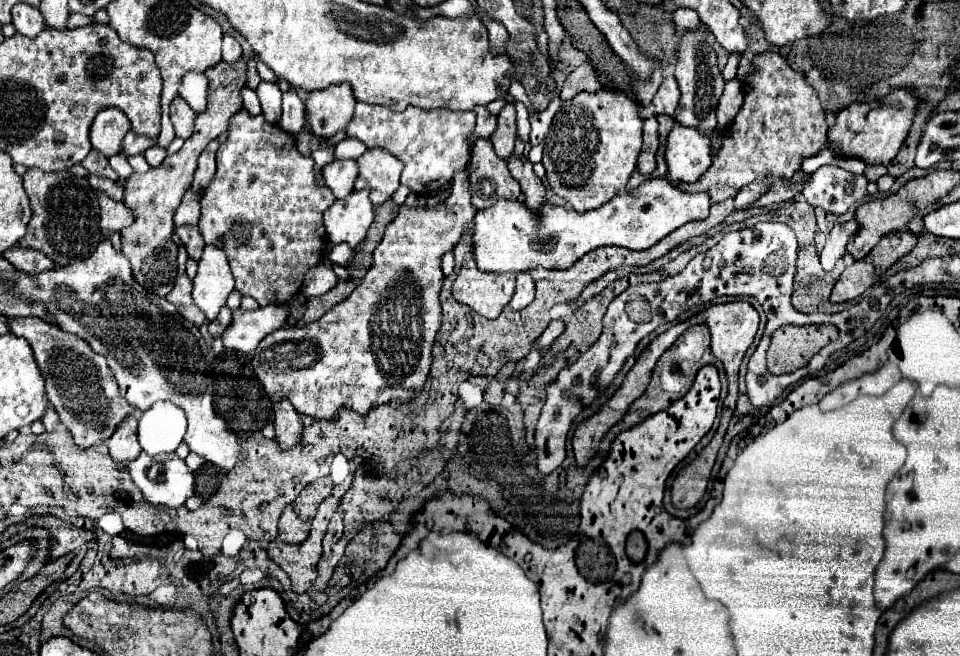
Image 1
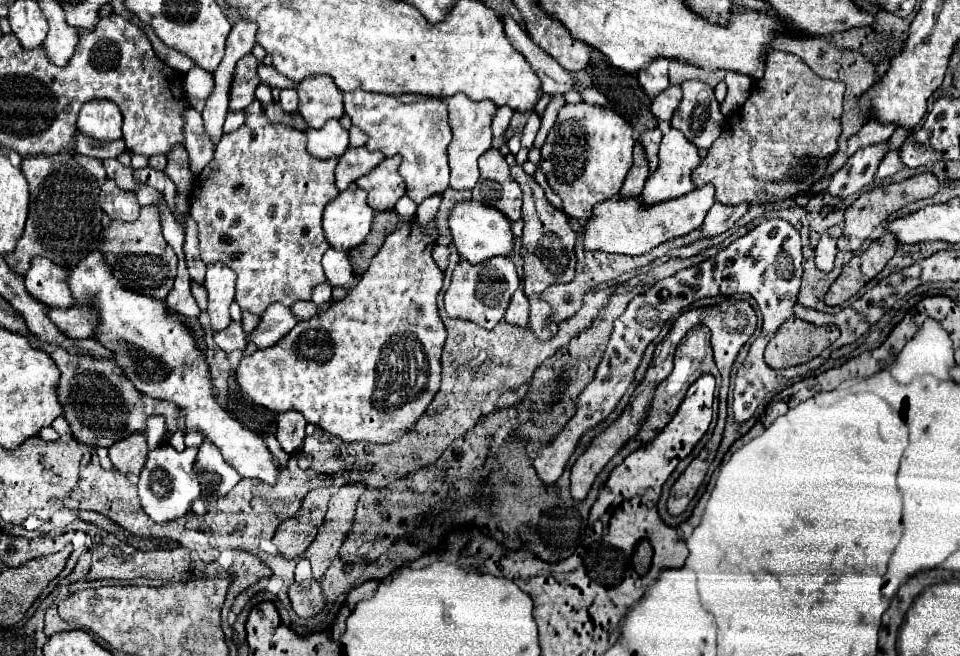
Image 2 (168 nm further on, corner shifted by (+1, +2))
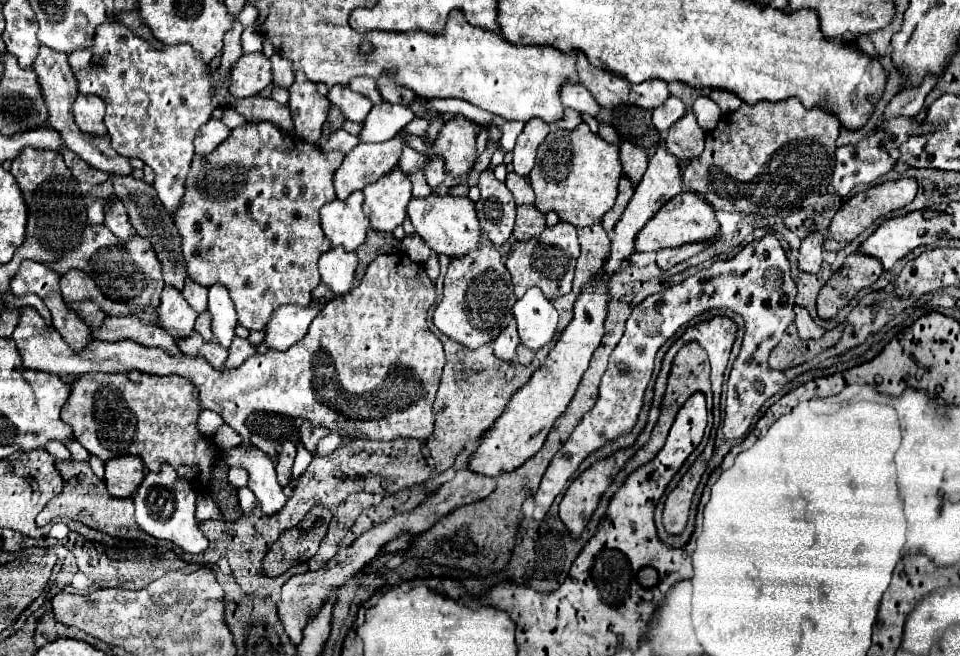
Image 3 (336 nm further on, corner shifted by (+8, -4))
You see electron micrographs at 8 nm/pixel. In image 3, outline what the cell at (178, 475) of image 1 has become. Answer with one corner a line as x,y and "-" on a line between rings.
165,464
159,472
147,472
141,486
133,494
135,502
135,520
137,524
151,536
159,540
167,540
177,544
181,550
189,554
201,554
207,550
209,542
199,532
199,522
195,522
195,488
185,478
173,470
173,466

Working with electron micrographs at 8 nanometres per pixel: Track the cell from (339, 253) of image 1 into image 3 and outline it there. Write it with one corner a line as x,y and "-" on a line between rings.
329,250
319,258
321,282
333,290
335,296
341,296
353,288
353,276
357,266
357,254
345,250

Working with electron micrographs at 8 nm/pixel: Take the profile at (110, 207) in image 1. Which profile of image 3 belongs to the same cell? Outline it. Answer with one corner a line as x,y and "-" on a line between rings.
107,200
107,208
105,208
105,226
117,236
117,238
129,238
135,230
127,218
125,206
121,200

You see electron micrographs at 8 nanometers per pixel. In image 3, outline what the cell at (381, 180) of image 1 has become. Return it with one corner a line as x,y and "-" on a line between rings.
393,168
377,182
365,186
363,194
363,210
371,220
371,228
393,232
393,228
399,226
407,214
407,204
411,200
411,182
399,168

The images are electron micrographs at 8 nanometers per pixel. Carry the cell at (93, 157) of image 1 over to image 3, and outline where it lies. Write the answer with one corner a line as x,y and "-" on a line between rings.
113,174
113,188
115,188
115,196
125,204
129,220
133,222
133,228
137,230
137,234
145,236
153,244
153,248
155,248
155,252
157,252
157,256
163,264
165,284
171,284
177,290
181,290
183,282
187,278
187,268
185,268
183,254
181,254
181,238
177,234
173,218
161,206
161,200
157,198
157,192
153,190
151,184
147,184
143,180
135,180
133,176
121,176
121,174
117,174
117,176

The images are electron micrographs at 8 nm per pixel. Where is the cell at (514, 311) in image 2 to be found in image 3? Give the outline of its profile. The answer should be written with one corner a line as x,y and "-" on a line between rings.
511,320
509,326
505,330
501,330
501,334
495,338
493,350
495,350
497,358
513,360
517,344
519,344
519,334
517,334
517,328
515,328
515,320

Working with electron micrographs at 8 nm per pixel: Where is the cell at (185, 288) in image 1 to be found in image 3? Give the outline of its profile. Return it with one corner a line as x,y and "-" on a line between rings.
165,286
159,304
159,326
167,330
173,338
183,338
193,332
195,318
197,312
183,300
179,290

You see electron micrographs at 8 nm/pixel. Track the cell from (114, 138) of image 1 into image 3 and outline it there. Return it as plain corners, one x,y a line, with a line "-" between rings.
79,94
75,104
73,104
73,116
75,116
75,124
93,136
105,136
105,102
97,96
83,96

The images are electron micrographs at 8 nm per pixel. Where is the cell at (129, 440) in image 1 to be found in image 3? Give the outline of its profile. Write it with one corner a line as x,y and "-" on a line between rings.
117,456
105,462
105,484
117,498
131,496
145,478
145,466
137,456

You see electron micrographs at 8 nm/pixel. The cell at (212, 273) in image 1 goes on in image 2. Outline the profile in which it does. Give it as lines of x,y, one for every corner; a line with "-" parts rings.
222,264
208,266
204,286
208,290
208,314
214,332
228,328
232,322
230,304
234,300
234,282
236,274
230,268
224,268

